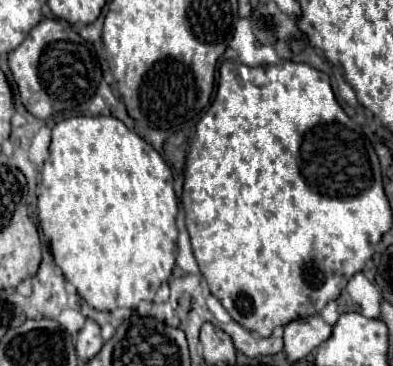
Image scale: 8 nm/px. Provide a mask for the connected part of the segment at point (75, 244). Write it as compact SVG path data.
M112 115L72 117L52 127L50 157L42 169L38 195L38 221L56 265L92 309L136 309L140 301L154 301L156 291L168 283L176 265L176 215L178 201L170 167L152 145L130 131L120 119Z

